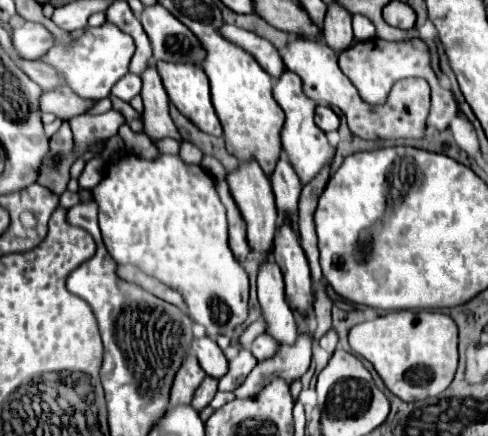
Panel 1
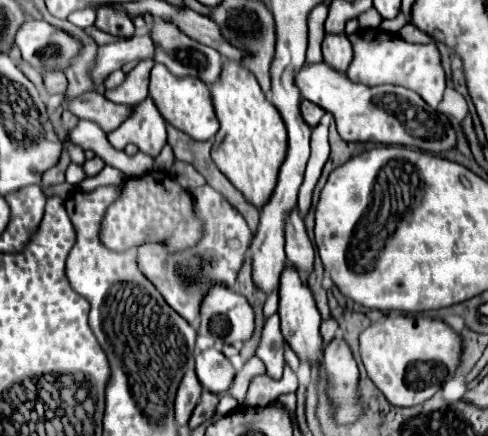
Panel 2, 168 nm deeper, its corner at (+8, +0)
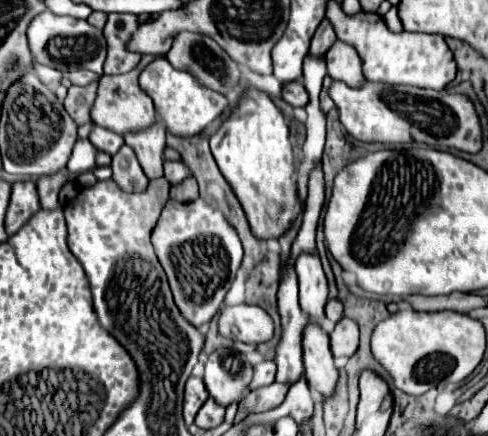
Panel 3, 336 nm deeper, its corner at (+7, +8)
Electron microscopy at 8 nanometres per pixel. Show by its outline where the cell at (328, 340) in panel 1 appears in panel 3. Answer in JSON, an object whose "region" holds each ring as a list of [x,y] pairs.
{"region":[[[329,300],[327,302],[327,306],[325,306],[325,314],[327,314],[327,318],[335,324],[335,322],[339,322],[341,318],[343,318],[343,302],[341,300]]]}

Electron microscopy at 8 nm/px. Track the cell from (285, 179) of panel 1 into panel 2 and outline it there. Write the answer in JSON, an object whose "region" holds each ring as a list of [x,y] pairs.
{"region":[[[296,208],[290,210],[286,216],[284,234],[286,234],[286,258],[288,258],[288,262],[298,272],[308,274],[312,270],[312,264],[314,264],[314,248],[312,248],[312,242],[306,234],[304,222],[298,216]]]}

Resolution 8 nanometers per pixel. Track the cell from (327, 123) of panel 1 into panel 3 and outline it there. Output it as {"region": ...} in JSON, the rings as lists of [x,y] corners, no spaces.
{"region":[[[289,82],[289,84],[283,84],[281,88],[281,98],[291,104],[291,106],[305,106],[309,102],[309,96],[307,96],[307,90],[303,88],[303,84],[299,82]]]}

